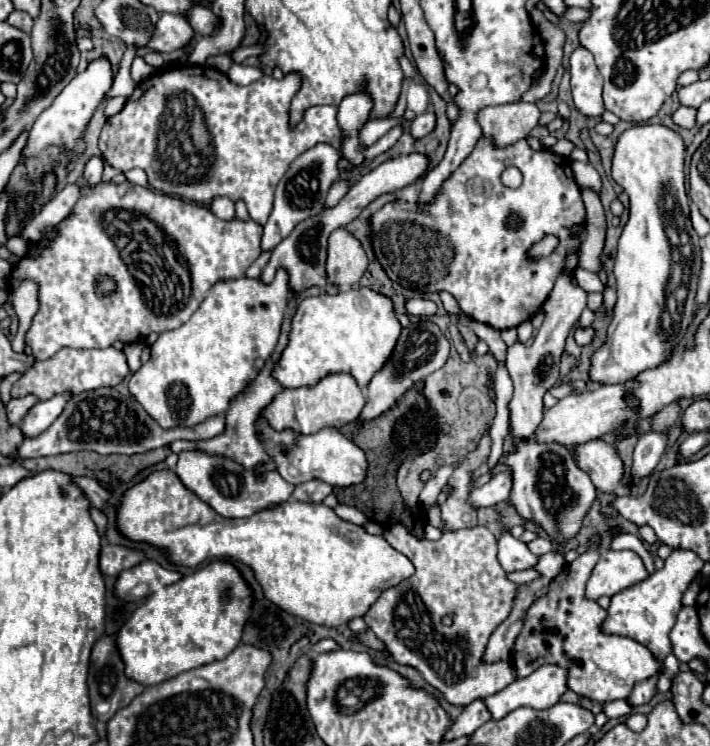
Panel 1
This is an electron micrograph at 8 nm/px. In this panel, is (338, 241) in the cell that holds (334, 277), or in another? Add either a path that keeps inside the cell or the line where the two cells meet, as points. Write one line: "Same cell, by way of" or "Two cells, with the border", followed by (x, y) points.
Same cell, by way of (332, 259)

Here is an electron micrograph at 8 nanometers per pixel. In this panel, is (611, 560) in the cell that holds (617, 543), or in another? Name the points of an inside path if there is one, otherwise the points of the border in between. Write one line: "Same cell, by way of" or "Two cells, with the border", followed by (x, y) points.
Two cells, with the border (609, 549), (618, 551), (633, 550), (634, 552), (637, 552), (637, 554), (641, 556), (643, 563), (647, 568), (647, 572), (649, 572), (650, 576)

